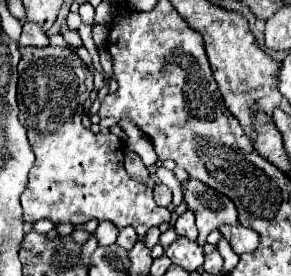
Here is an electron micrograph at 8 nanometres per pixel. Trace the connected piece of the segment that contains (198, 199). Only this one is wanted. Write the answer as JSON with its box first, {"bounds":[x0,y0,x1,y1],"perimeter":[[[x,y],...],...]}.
{"bounds":[183,179,237,241],"perimeter":[[[189,179],[183,185],[183,201],[187,203],[187,209],[195,213],[201,241],[205,241],[205,237],[217,229],[217,225],[237,223],[237,209],[233,201],[197,179]]]}

